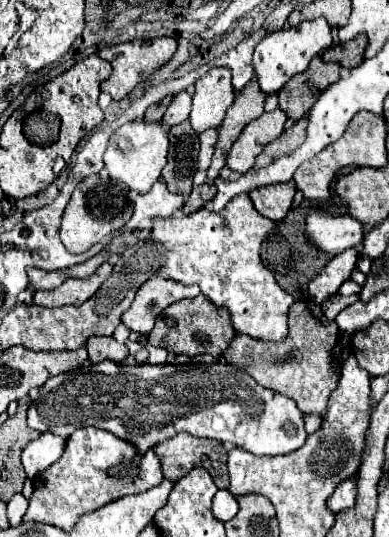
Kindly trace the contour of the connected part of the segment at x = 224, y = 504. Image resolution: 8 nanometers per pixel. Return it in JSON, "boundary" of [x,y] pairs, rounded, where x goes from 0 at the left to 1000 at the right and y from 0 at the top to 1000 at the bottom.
{"boundary":[[[560,914],[550,922],[550,937],[545,937],[545,955],[566,966],[566,970],[591,970],[612,952],[612,933],[602,929],[602,922],[591,914]]]}

